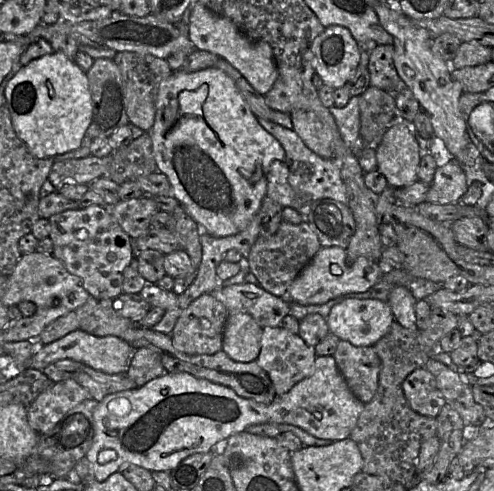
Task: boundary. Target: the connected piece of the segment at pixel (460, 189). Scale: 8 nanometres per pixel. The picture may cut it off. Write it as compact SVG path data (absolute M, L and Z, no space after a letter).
M454 158L437 167L426 201L440 205L457 204L468 189L465 172Z

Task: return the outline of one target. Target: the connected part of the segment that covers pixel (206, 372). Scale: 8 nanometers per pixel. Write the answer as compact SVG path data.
M136 327L135 340L131 343L135 349L148 347L160 354L165 373L188 373L197 378L207 379L213 383L231 388L237 395L252 399L256 402L269 404L275 400L277 394L268 374L257 364L252 362L236 362L222 350L212 355L189 355L178 351L171 335L153 331L151 328Z

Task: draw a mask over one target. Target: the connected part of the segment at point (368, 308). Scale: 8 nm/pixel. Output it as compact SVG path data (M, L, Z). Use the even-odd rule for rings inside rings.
M348 298L332 307L327 324L340 340L373 347L394 320L388 301Z

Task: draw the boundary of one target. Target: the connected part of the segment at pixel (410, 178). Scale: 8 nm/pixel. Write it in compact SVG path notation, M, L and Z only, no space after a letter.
M406 122L390 127L376 149L377 170L385 176L388 185L393 188L405 187L418 180L420 158L421 150L418 141Z

